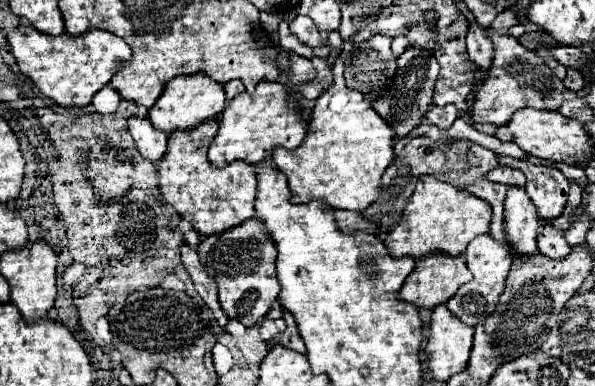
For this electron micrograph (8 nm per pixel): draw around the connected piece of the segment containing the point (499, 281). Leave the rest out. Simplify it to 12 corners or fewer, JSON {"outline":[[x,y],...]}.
{"outline":[[488,233],[466,263],[474,279],[446,307],[466,325],[484,321],[504,291],[512,259]]}

